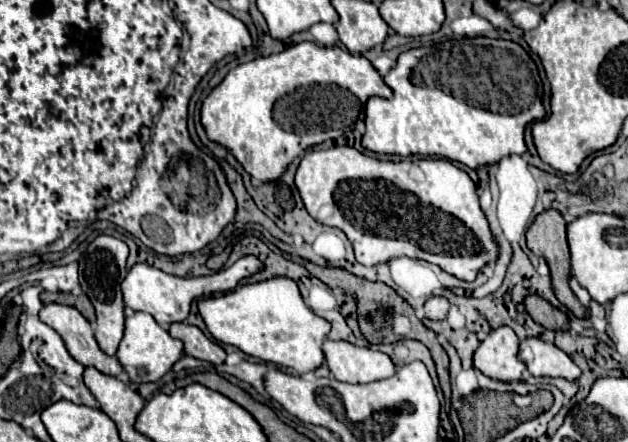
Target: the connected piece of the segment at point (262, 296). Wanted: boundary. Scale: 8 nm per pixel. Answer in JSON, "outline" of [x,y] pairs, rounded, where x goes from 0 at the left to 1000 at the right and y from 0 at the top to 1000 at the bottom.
{"outline":[[[432,629],[381,647],[371,661],[317,679],[317,706],[336,760],[422,819],[463,833],[473,846],[505,837],[518,819],[511,792],[527,733],[502,715],[482,683],[476,652],[460,629]]]}

